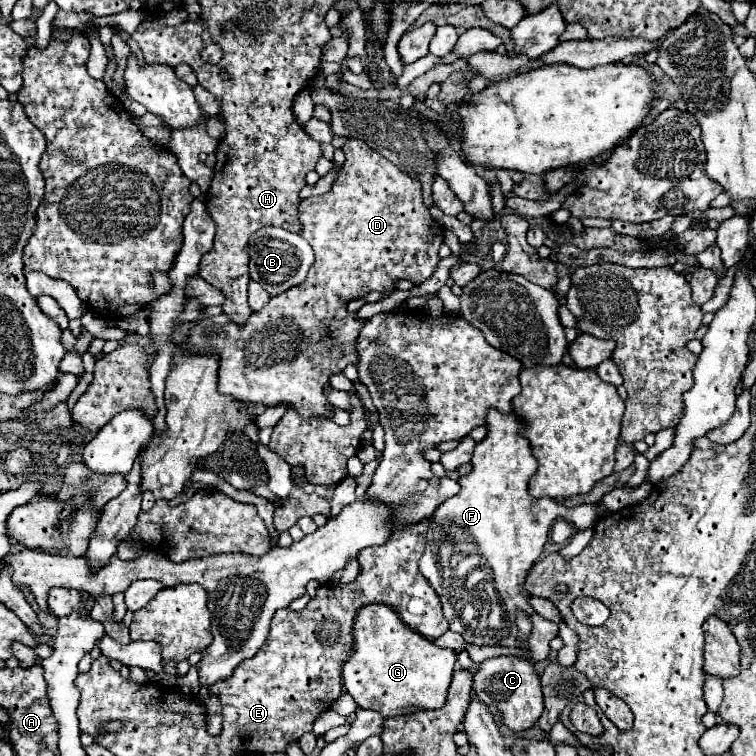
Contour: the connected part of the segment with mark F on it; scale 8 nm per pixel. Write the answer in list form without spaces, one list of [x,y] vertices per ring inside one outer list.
[[[495,408],[487,410],[487,436],[477,442],[475,452],[473,452],[473,472],[467,476],[459,478],[461,492],[445,504],[441,504],[429,524],[427,532],[427,550],[421,556],[419,570],[427,580],[433,584],[435,592],[439,594],[443,602],[443,614],[449,620],[449,628],[459,632],[469,644],[475,646],[521,646],[517,642],[517,628],[515,628],[515,610],[521,608],[531,614],[533,622],[533,632],[527,642],[523,642],[521,648],[529,648],[533,652],[533,662],[545,660],[549,656],[549,642],[557,636],[557,624],[551,620],[545,620],[539,614],[533,614],[533,608],[527,602],[527,590],[523,588],[523,580],[529,572],[529,568],[535,564],[535,560],[541,556],[541,550],[545,546],[545,540],[549,536],[549,530],[557,518],[569,520],[575,528],[585,530],[593,528],[595,524],[595,506],[575,506],[567,508],[551,498],[531,498],[527,492],[527,482],[529,476],[537,470],[537,460],[531,454],[529,440],[521,434],[521,424],[519,416],[511,412],[499,412]]]

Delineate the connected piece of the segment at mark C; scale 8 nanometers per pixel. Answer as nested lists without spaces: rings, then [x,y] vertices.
[[[499,656],[499,658],[491,658],[491,660],[481,662],[477,676],[473,680],[473,690],[477,692],[477,696],[485,704],[499,708],[499,712],[503,714],[503,724],[513,732],[521,732],[521,730],[531,728],[543,712],[539,674],[535,670],[535,664],[525,658]]]

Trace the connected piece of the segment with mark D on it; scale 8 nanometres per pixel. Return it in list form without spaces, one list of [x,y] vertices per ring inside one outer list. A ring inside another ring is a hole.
[[[349,138],[343,146],[345,164],[333,182],[331,192],[323,196],[311,196],[299,204],[299,220],[303,230],[299,232],[315,250],[315,264],[307,272],[307,280],[267,302],[259,312],[253,312],[249,320],[239,326],[225,314],[207,316],[193,324],[187,332],[187,352],[191,354],[215,354],[219,356],[219,382],[217,390],[225,396],[233,396],[243,402],[275,406],[285,402],[295,406],[303,416],[329,416],[329,402],[323,388],[329,386],[329,376],[345,370],[347,364],[357,364],[355,340],[363,326],[355,314],[347,314],[345,302],[369,294],[369,290],[385,290],[385,280],[407,278],[415,284],[433,276],[439,264],[439,246],[443,244],[443,228],[429,214],[423,204],[421,184],[403,174],[395,164],[371,150],[363,140]]]

